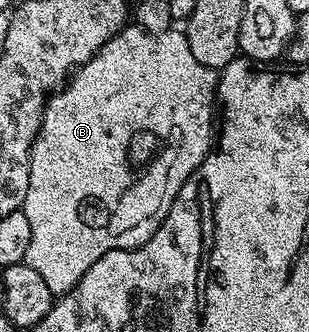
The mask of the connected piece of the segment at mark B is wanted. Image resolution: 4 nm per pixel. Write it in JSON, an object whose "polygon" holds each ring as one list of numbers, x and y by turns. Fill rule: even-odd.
{"polygon":[[135,24,125,25,86,65,76,67,68,81,49,97,44,106,40,134,34,140,30,152,30,184,26,188,22,207,26,221,30,223,30,248,26,248,24,261,30,268,34,268,34,272,38,272,38,276,42,276,46,288,50,288,54,296,75,288,78,280,90,272,90,264,106,256,106,252,132,250,135,246,146,244,146,240,158,232,162,220,166,220,166,212,170,212,170,204,174,204,182,184,186,184,188,177,195,172,198,164,202,164,214,145,214,103,218,74,206,64,198,64,194,52,190,52,187,33,183,29,176,29,169,28,161,34,150,34]]}

